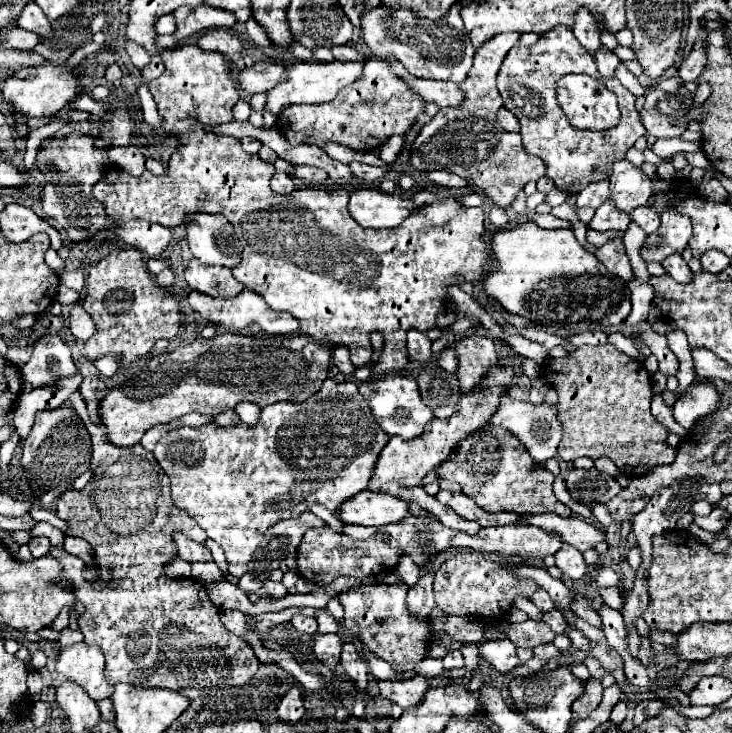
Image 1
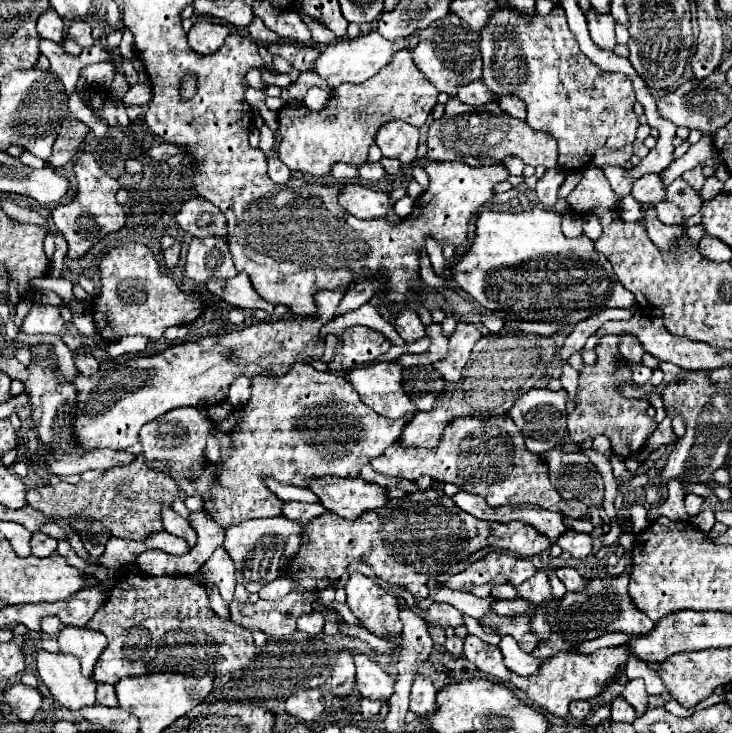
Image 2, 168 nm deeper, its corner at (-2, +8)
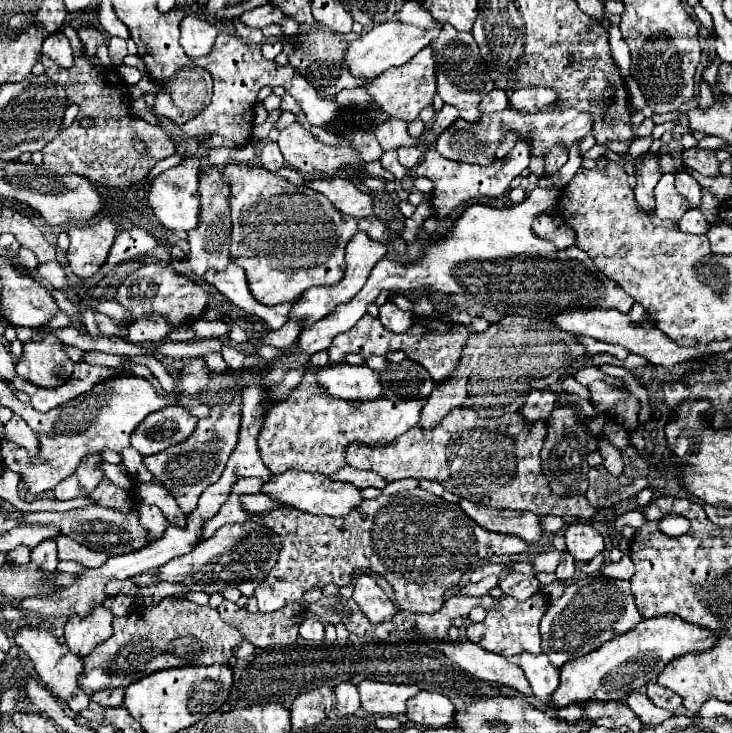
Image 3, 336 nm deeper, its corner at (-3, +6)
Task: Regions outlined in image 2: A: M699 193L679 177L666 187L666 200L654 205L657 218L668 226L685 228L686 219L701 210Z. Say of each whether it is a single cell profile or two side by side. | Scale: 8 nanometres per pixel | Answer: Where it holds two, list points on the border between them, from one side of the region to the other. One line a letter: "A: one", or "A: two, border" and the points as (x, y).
A: two, border (665, 200), (676, 204), (686, 218)

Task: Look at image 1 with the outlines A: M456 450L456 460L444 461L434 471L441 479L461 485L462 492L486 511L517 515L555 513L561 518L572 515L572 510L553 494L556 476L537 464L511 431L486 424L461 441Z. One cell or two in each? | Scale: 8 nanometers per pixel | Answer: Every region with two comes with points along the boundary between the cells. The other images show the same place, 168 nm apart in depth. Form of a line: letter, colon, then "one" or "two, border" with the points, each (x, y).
A: one

